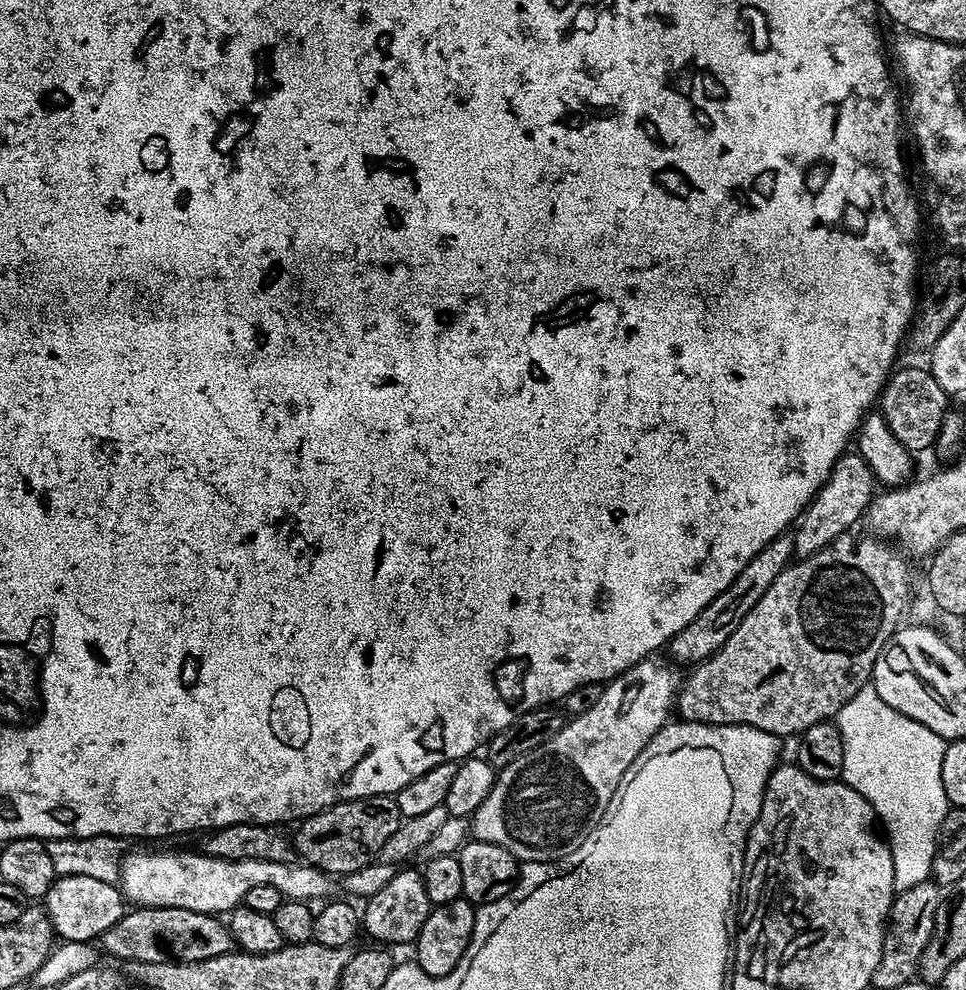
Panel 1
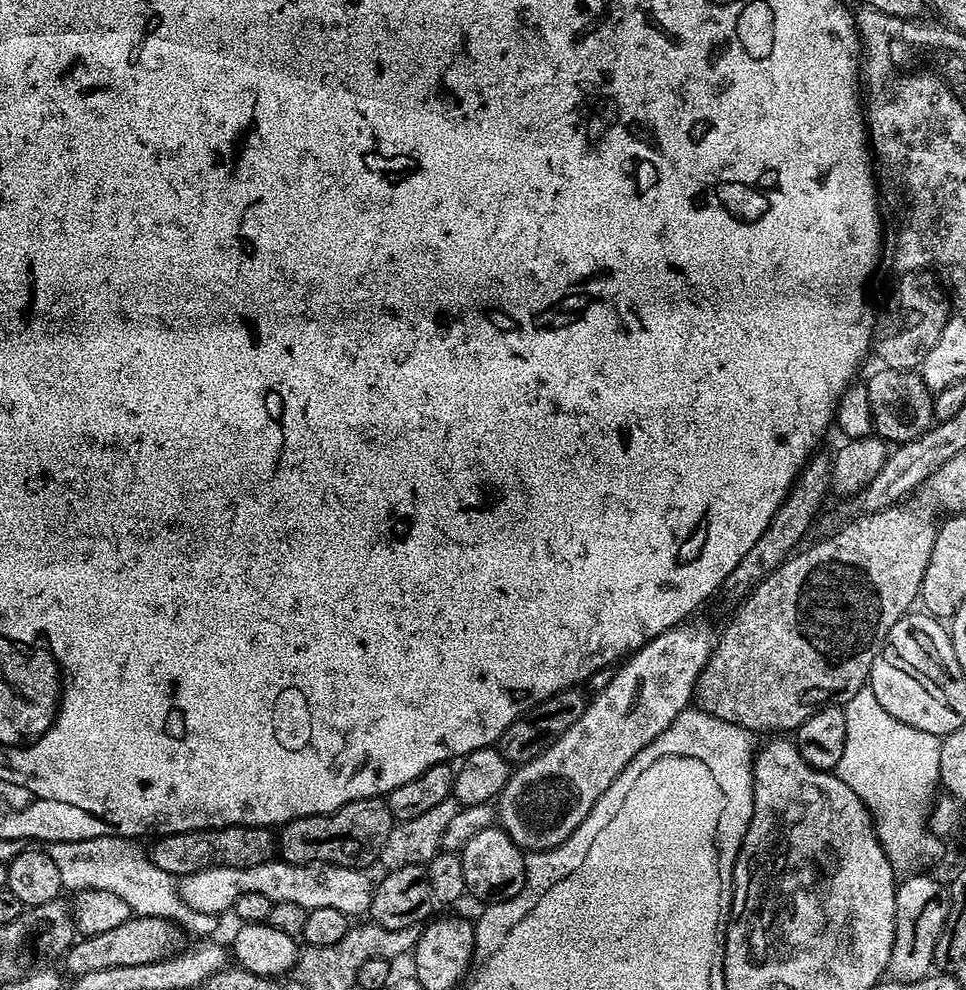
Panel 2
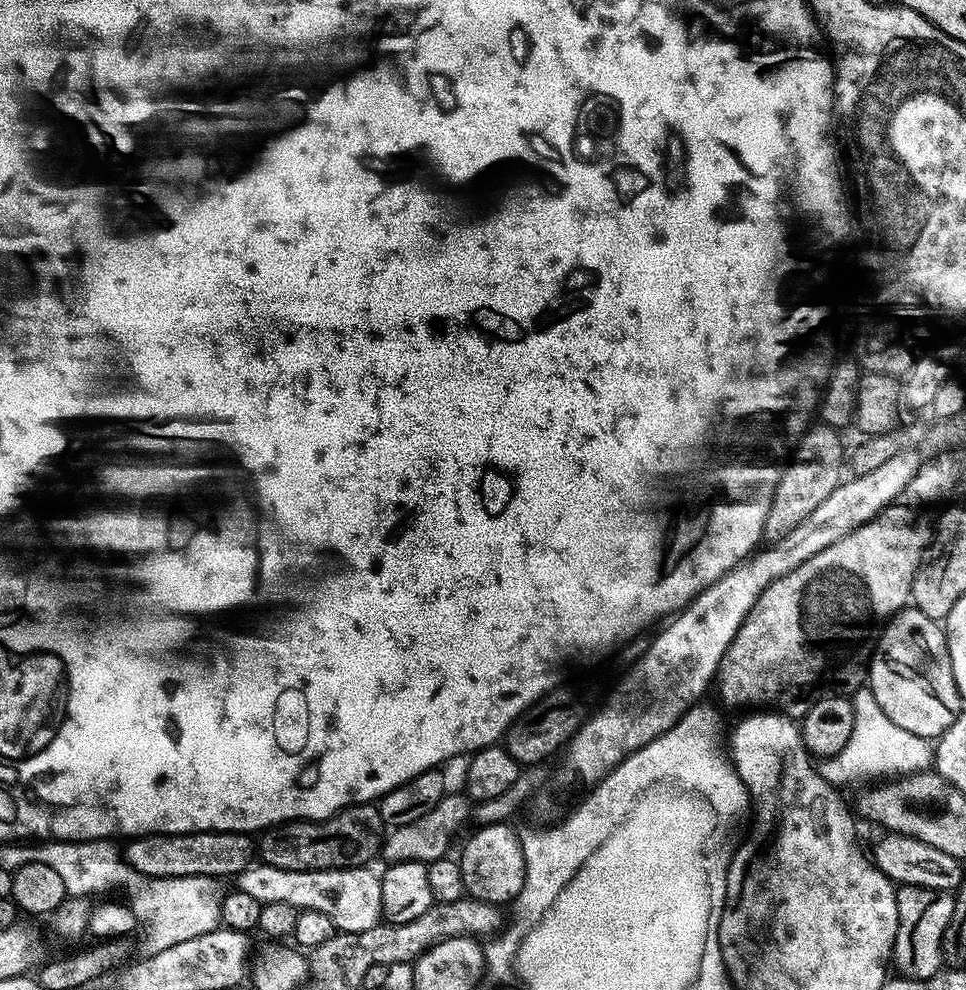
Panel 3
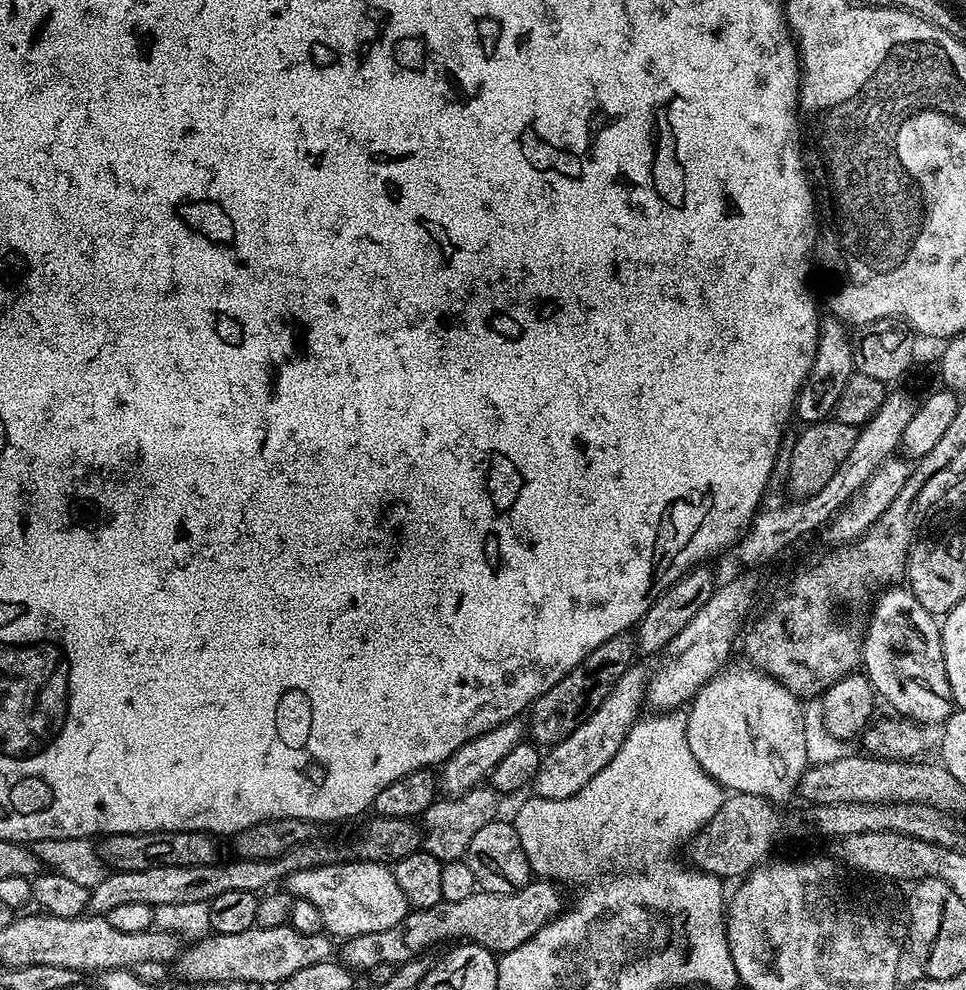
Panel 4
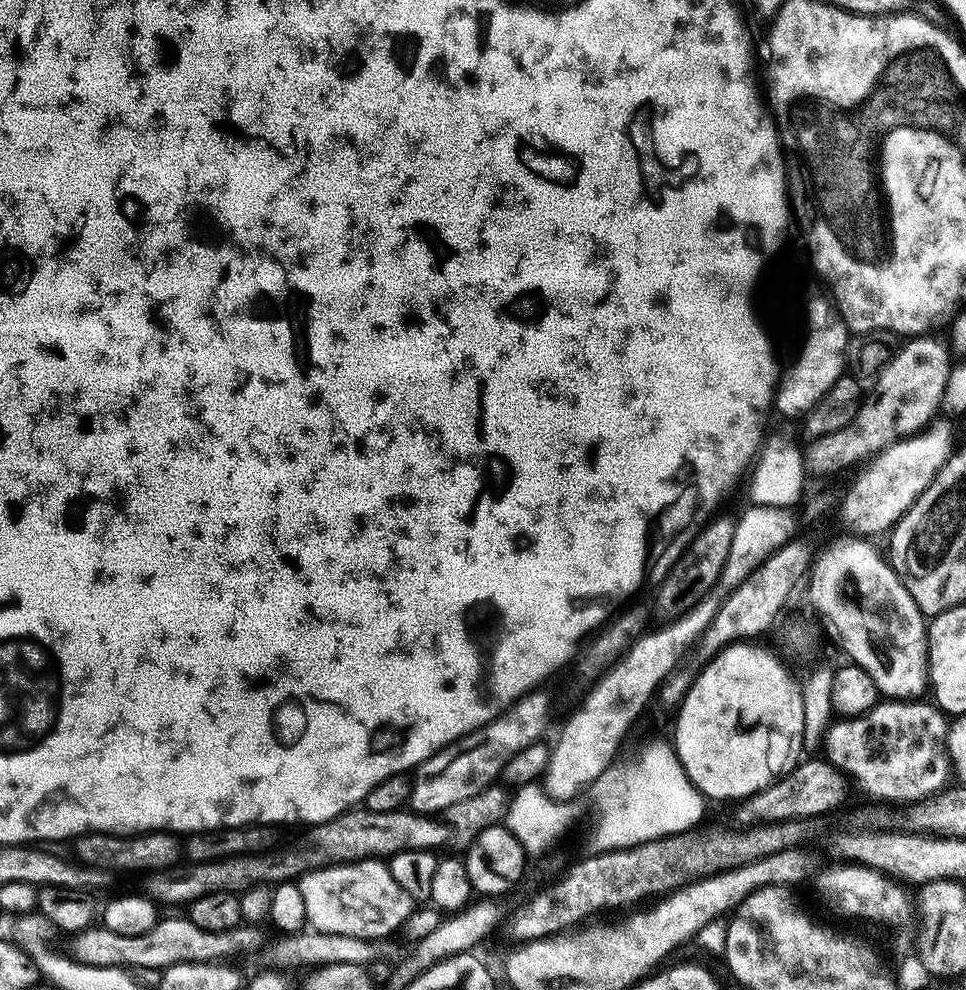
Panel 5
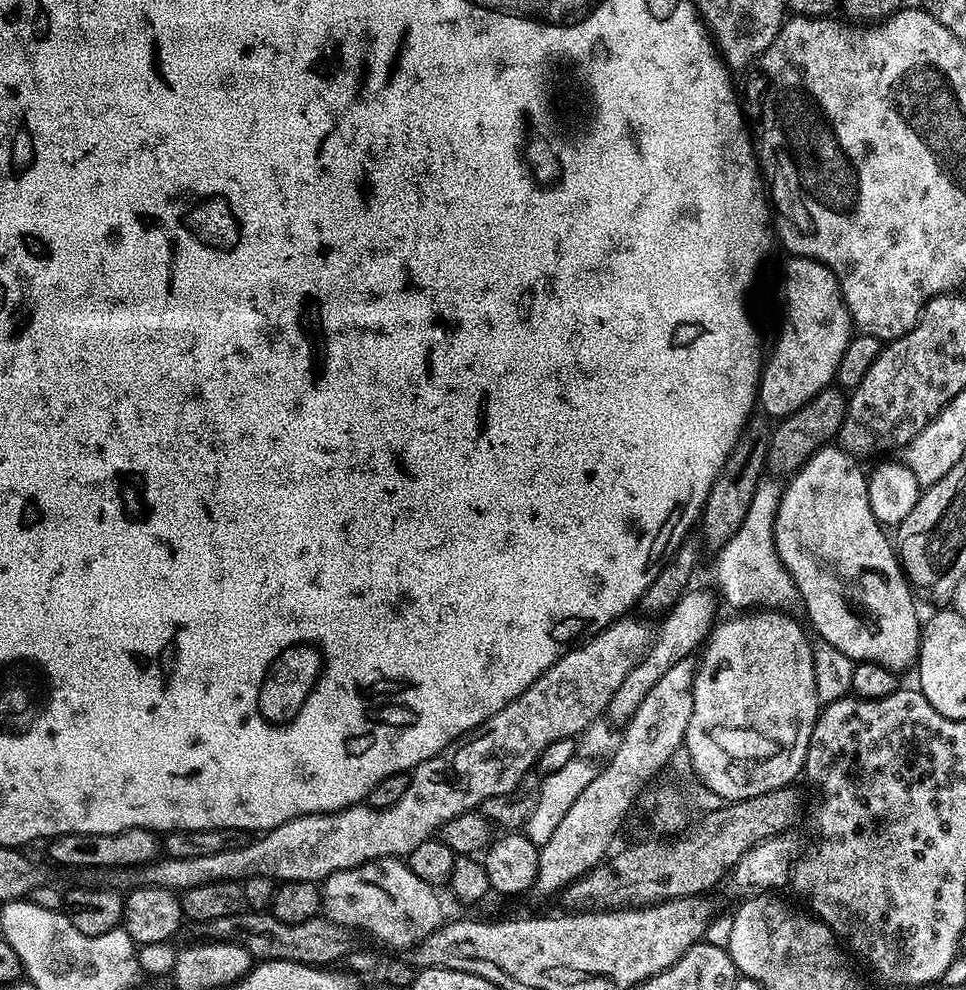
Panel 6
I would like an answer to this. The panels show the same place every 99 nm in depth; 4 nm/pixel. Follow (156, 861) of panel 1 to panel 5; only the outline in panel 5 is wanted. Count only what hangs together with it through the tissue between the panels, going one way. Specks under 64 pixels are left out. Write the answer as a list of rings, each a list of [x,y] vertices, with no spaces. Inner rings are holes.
[[[380,858],[313,868],[299,877],[298,883],[302,898],[306,898],[311,927],[326,934],[354,935],[362,939],[391,937],[407,925],[414,911],[412,896],[394,880],[394,874]]]

